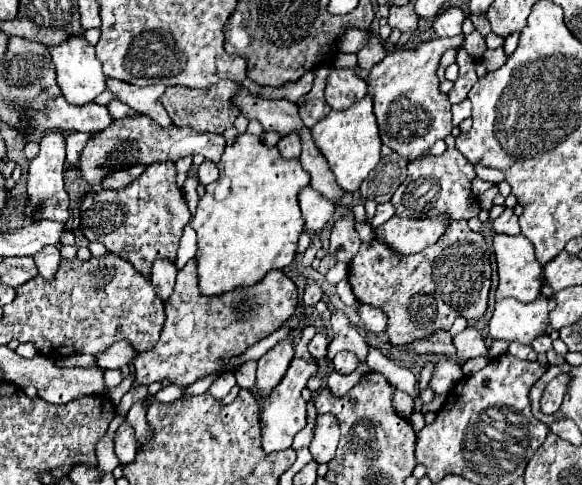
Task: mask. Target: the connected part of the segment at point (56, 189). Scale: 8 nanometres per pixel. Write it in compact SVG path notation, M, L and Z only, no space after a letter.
M55 131L45 133L41 139L41 151L29 165L29 175L27 175L29 207L25 209L25 213L31 213L31 209L35 209L35 205L43 205L43 217L45 219L65 223L71 217L69 195L67 195L65 183L63 183L63 163L65 163L65 135L55 133Z

